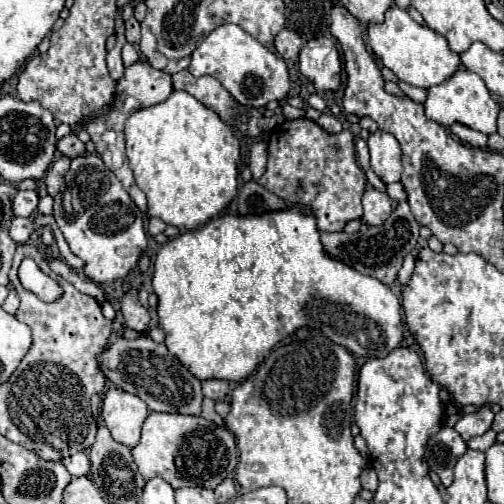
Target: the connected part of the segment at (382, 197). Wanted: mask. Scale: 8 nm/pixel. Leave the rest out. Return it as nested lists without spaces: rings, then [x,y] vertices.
[[[369,189],[363,195],[363,219],[367,225],[383,225],[385,219],[391,215],[391,201],[387,193],[377,189]]]

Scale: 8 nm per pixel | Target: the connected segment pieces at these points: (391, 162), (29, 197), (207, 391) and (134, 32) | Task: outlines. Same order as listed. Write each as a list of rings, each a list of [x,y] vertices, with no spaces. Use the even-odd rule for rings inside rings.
[[[377,131],[367,139],[371,169],[383,183],[397,183],[401,177],[401,147],[393,135]]]
[[[17,191],[13,199],[13,213],[19,217],[31,217],[37,211],[37,191]]]
[[[207,379],[207,381],[203,381],[203,395],[213,399],[213,401],[227,399],[229,391],[231,391],[231,385],[227,381],[221,381],[221,379]]]
[[[133,17],[129,21],[125,21],[125,37],[133,45],[137,45],[139,39],[141,39],[141,35],[139,35],[139,23]]]

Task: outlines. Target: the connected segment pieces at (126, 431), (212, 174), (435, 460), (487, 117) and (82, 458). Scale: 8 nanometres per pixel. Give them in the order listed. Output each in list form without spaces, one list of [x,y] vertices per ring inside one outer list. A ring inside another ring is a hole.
[[[109,389],[103,397],[101,417],[107,425],[107,429],[111,431],[115,441],[119,441],[131,449],[139,443],[141,425],[143,425],[147,413],[149,413],[147,405],[131,393],[125,393],[119,389]]]
[[[173,91],[163,103],[135,111],[125,123],[127,159],[135,173],[135,183],[147,197],[147,215],[159,217],[167,225],[179,229],[195,229],[213,215],[221,213],[237,195],[237,165],[239,165],[239,139],[221,117],[199,103],[187,91]]]
[[[441,427],[435,435],[429,437],[425,445],[425,459],[429,467],[439,475],[443,487],[447,487],[453,481],[453,467],[465,451],[465,441],[451,427]]]
[[[459,67],[447,81],[429,87],[427,89],[427,101],[425,101],[425,113],[427,119],[439,123],[439,125],[453,125],[453,123],[463,123],[475,131],[481,131],[485,135],[491,135],[497,131],[497,113],[499,105],[485,87],[483,79],[465,67]]]
[[[85,451],[77,453],[77,455],[71,455],[69,459],[63,459],[67,471],[73,475],[73,477],[83,477],[89,473],[89,457]]]

